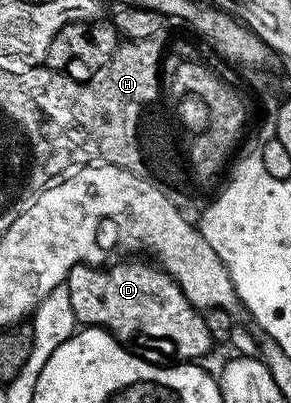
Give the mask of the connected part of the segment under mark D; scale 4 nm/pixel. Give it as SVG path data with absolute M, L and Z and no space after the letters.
M135 260L132 264L114 264L110 266L78 264L73 266L73 270L69 270L65 287L69 290L69 302L73 305L76 321L83 326L106 328L120 344L129 346L132 352L151 364L158 364L160 361L202 361L204 359L202 356L213 348L206 318L200 309L194 308L189 298L185 298L178 282L154 263L142 264L141 261Z

